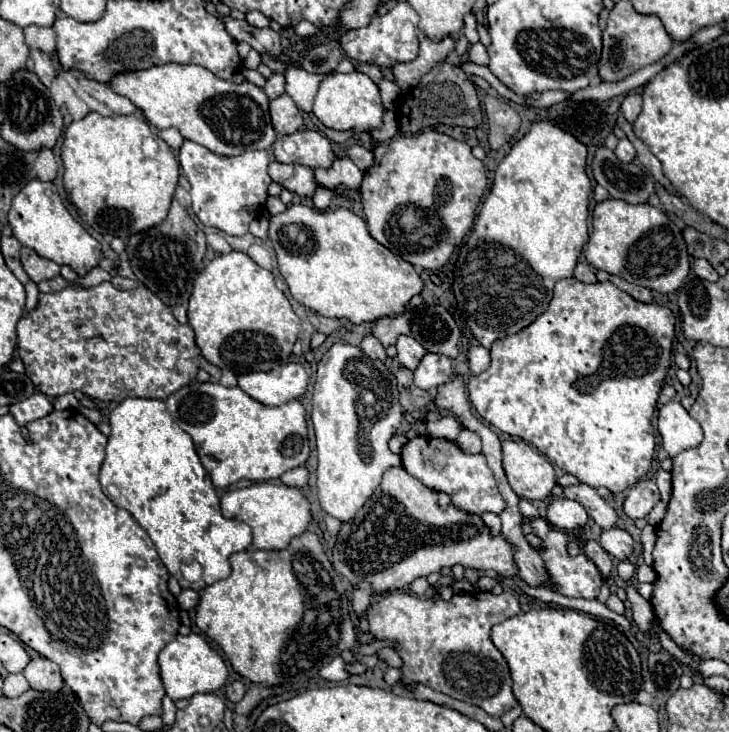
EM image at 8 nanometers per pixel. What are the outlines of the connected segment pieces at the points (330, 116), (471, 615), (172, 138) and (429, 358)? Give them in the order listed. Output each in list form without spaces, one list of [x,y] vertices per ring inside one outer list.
[[[330,72],[320,88],[318,94],[314,98],[314,108],[312,108],[314,116],[332,130],[372,130],[372,128],[380,128],[382,126],[382,114],[384,114],[384,106],[380,102],[380,94],[378,94],[378,86],[362,72],[350,72],[350,74],[340,74],[340,72]]]
[[[400,590],[386,592],[366,610],[370,632],[378,640],[396,640],[398,654],[402,658],[402,688],[410,690],[412,682],[422,682],[438,692],[444,692],[456,700],[482,708],[490,716],[500,716],[506,710],[518,706],[512,694],[512,678],[504,656],[490,640],[492,626],[520,614],[518,600],[502,592],[494,596],[490,592],[454,594],[450,602],[444,600],[420,600]]]
[[[168,128],[168,130],[156,130],[156,134],[170,146],[170,148],[174,148],[174,150],[178,150],[180,146],[182,146],[182,142],[184,142],[184,138],[182,138],[182,134],[176,130],[176,128]]]
[[[426,354],[414,370],[414,384],[422,390],[438,388],[452,380],[452,360],[442,354]]]

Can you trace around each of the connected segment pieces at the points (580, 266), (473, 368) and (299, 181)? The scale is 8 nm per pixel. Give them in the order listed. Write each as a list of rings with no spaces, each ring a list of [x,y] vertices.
[[[580,260],[576,264],[576,270],[574,270],[574,278],[580,280],[580,282],[596,282],[596,270],[586,262],[586,260]]]
[[[472,346],[468,352],[468,368],[472,374],[480,374],[490,366],[490,352],[484,346]]]
[[[272,162],[268,166],[268,174],[274,182],[278,182],[282,188],[302,196],[302,198],[314,198],[316,190],[322,188],[316,178],[314,170],[308,166],[296,166],[296,164],[282,164]]]

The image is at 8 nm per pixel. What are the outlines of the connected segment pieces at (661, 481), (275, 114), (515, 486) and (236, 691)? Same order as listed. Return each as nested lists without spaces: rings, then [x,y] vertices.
[[[660,470],[660,472],[656,474],[654,482],[656,482],[658,490],[660,490],[660,500],[662,500],[662,502],[668,502],[668,500],[670,500],[670,490],[672,490],[672,486],[670,486],[670,472]]]
[[[288,94],[270,100],[270,118],[278,134],[292,134],[302,128],[300,108],[294,104],[294,100]]]
[[[502,442],[504,472],[510,488],[526,500],[544,500],[556,484],[554,466],[528,442]]]
[[[240,680],[226,686],[226,700],[232,702],[232,704],[240,702],[240,700],[244,698],[244,694],[246,694],[246,686],[244,686],[244,682],[240,682]]]

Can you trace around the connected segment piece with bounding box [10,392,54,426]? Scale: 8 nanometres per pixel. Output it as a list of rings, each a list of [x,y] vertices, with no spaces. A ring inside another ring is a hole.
[[[34,392],[26,400],[16,402],[16,404],[10,406],[10,414],[16,418],[16,422],[20,426],[24,426],[24,424],[28,424],[32,420],[38,420],[38,418],[44,418],[52,410],[54,410],[52,402],[44,394],[40,394],[40,392]]]

